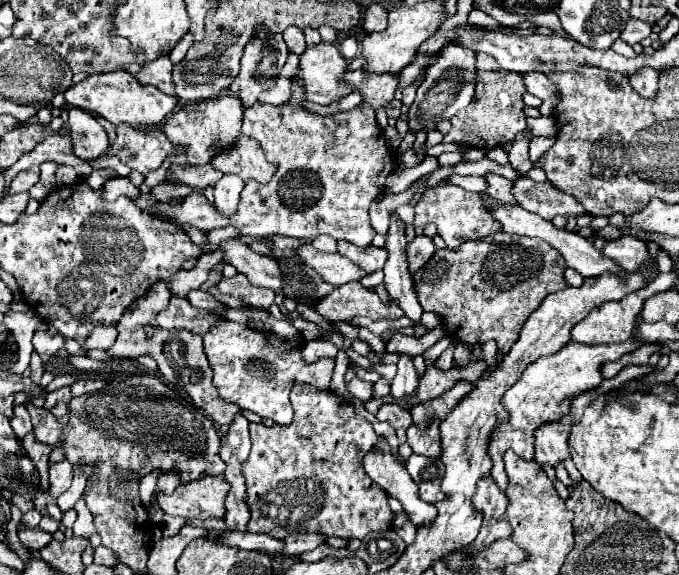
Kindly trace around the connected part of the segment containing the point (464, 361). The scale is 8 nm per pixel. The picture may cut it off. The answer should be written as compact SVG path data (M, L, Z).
M457 343L453 357L455 357L457 365L463 365L463 367L469 365L471 363L471 347L465 347L465 343Z

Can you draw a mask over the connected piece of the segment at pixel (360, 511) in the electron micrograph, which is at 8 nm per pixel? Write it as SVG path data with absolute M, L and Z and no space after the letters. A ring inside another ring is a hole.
M295 385L291 391L291 405L295 409L295 421L289 425L265 427L263 423L251 423L251 453L243 463L243 475L247 481L247 507L251 519L247 529L251 533L267 533L275 539L285 539L293 533L321 533L325 537L363 539L369 533L383 533L393 525L393 511L389 509L387 495L365 475L363 455L377 443L377 433L371 421L353 411L349 403L331 391L319 391L309 385Z

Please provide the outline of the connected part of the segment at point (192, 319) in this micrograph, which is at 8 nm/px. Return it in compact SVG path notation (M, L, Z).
M171 295L169 307L159 311L155 319L157 319L157 325L163 329L189 329L199 335L209 331L213 323L225 321L219 313L197 309L187 301L187 297L179 297L179 295Z

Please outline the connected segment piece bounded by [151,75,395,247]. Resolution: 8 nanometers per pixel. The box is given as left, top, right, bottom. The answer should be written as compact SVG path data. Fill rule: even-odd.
M297 75L293 79L293 89L291 89L291 99L289 105L263 105L255 103L253 107L245 109L243 117L243 133L253 137L265 157L277 165L277 171L269 183L257 183L257 181L247 181L241 201L237 207L237 213L227 217L213 207L213 203L207 201L203 193L189 193L181 203L171 205L171 203L155 203L153 215L159 219L165 219L175 225L191 225L201 231L213 231L219 227L233 225L239 235L251 235L251 237L271 237L271 235L289 235L297 239L309 239L313 241L319 235L331 235L335 239L347 239L359 247L367 247L373 241L373 225L369 219L369 205L383 193L385 189L385 177L393 171L395 159L391 149L387 147L387 141L383 131L377 127L376 112L369 107L357 105L351 111L335 113L335 115L315 115L307 113L301 109L301 101L305 99L301 87L295 83Z

